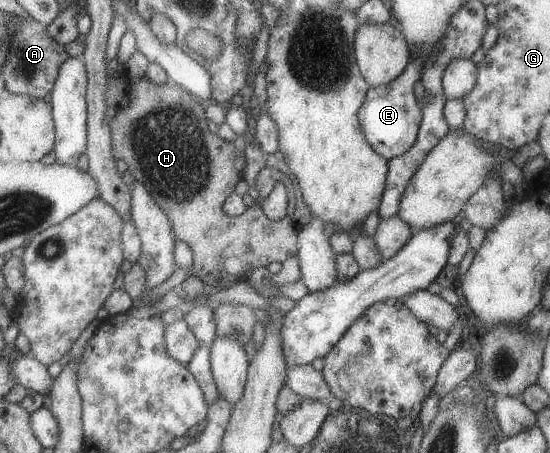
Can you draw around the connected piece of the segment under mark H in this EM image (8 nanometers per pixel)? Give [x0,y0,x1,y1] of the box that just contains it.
[108,77,298,287]

